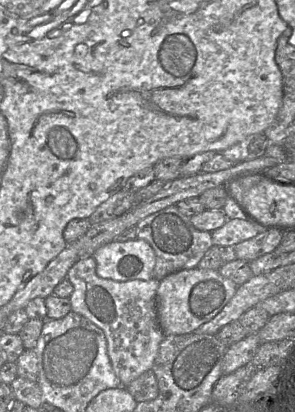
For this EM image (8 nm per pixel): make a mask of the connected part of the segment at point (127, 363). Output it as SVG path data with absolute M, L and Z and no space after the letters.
M92 255L80 257L69 269L67 278L73 285L73 293L69 297L71 309L103 330L108 355L121 386L127 387L142 373L152 369L164 338L156 309L156 293L160 281L154 278L115 281L99 277Z

